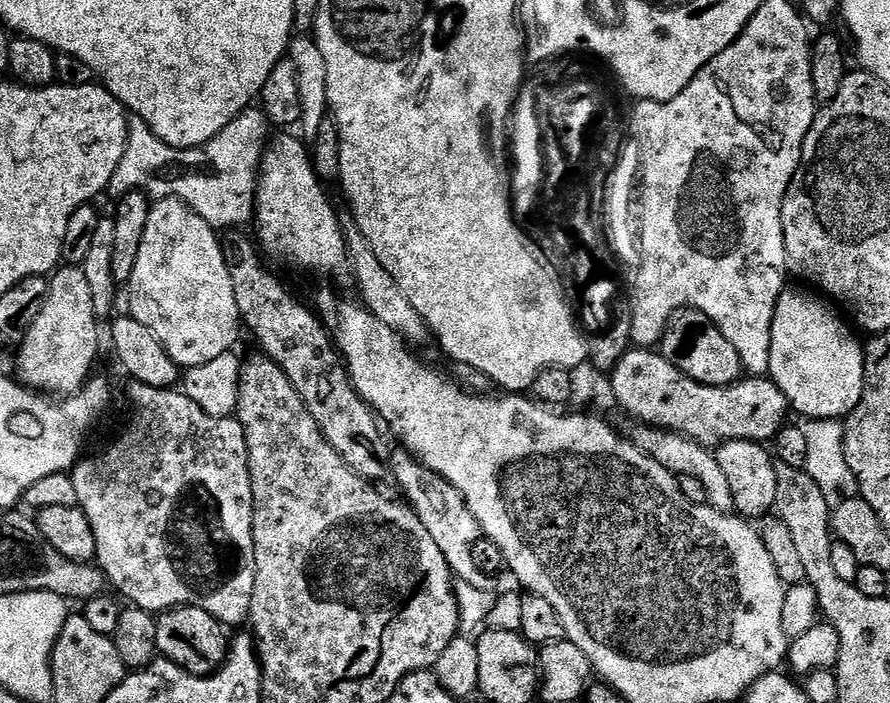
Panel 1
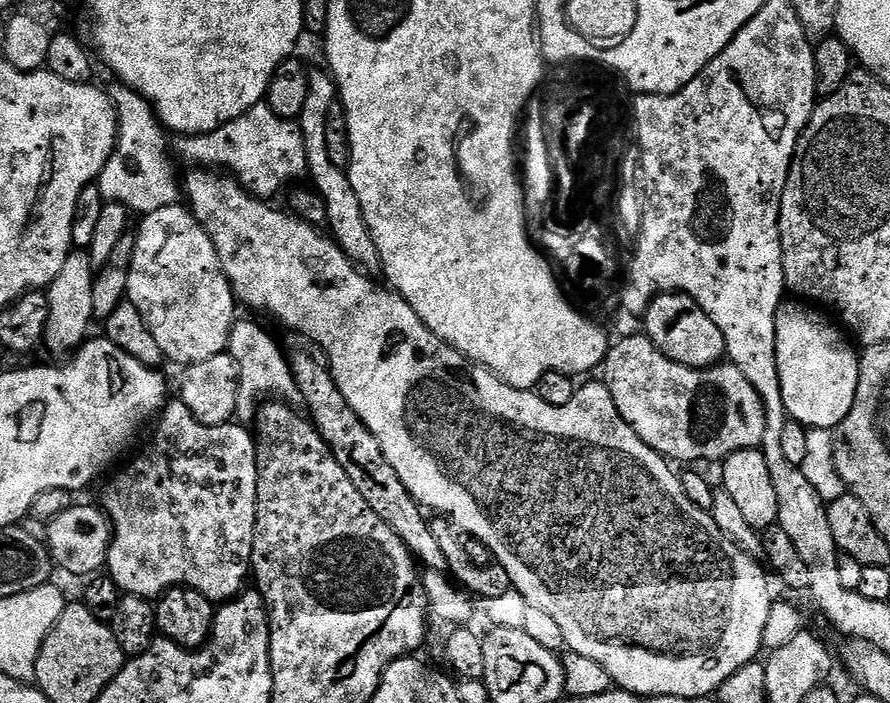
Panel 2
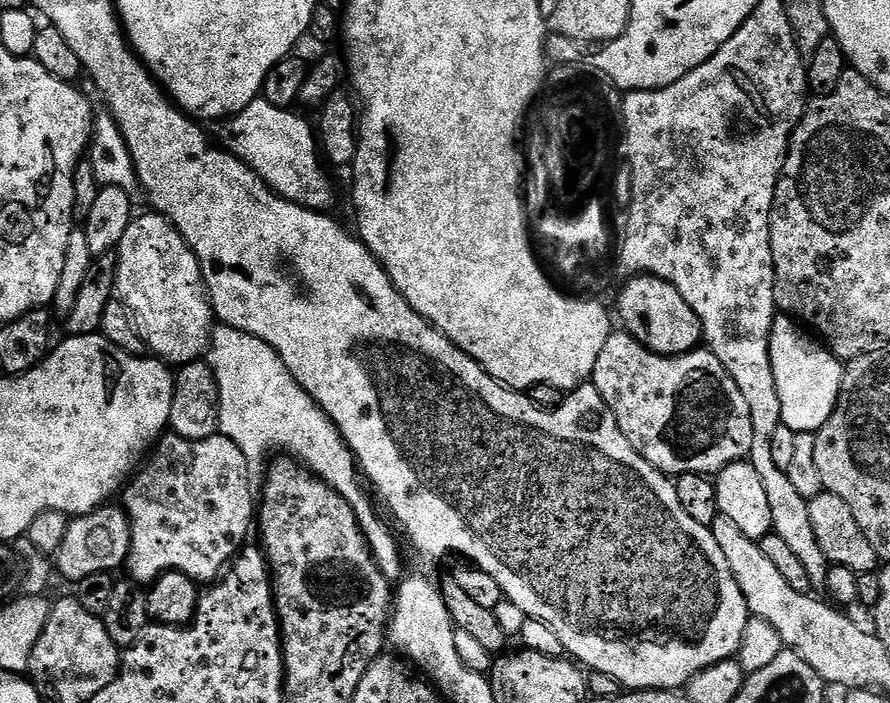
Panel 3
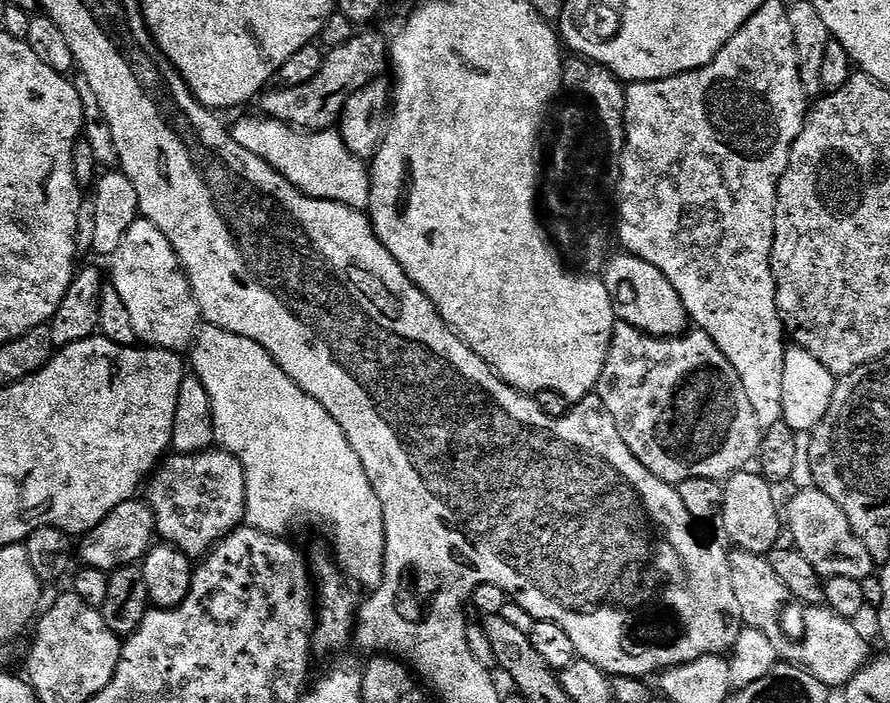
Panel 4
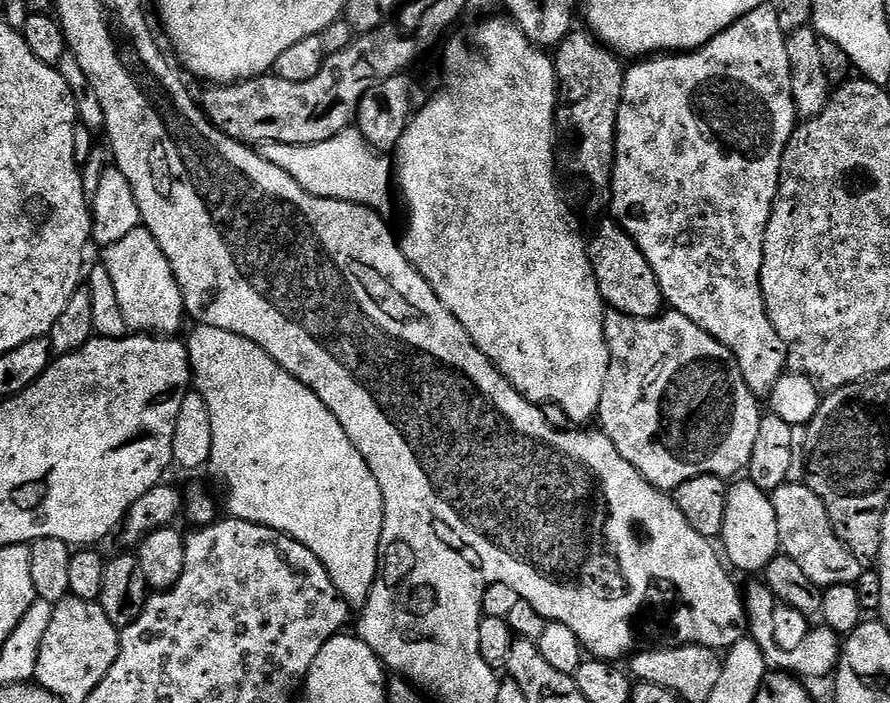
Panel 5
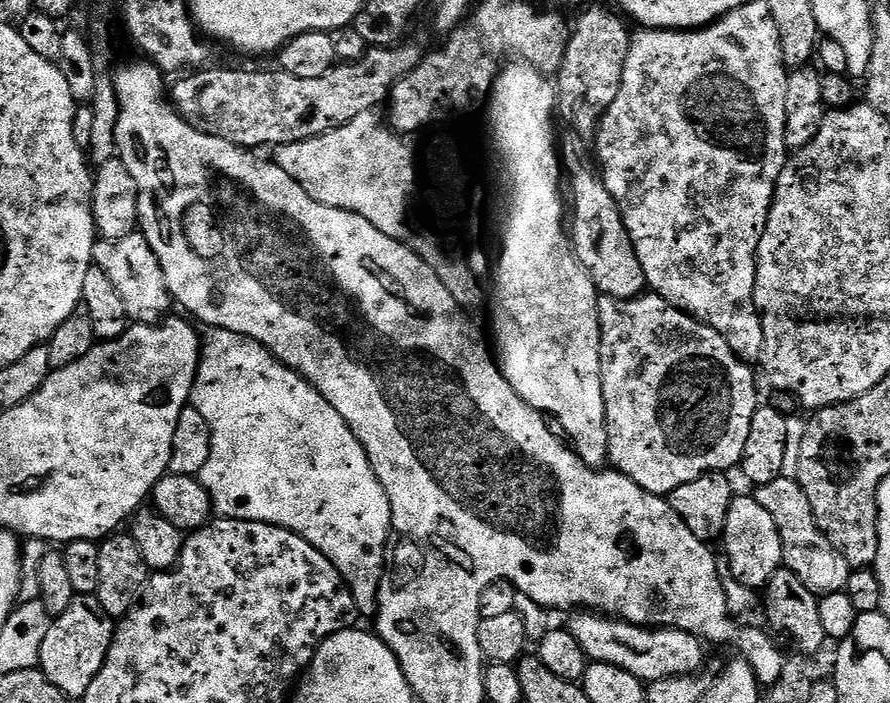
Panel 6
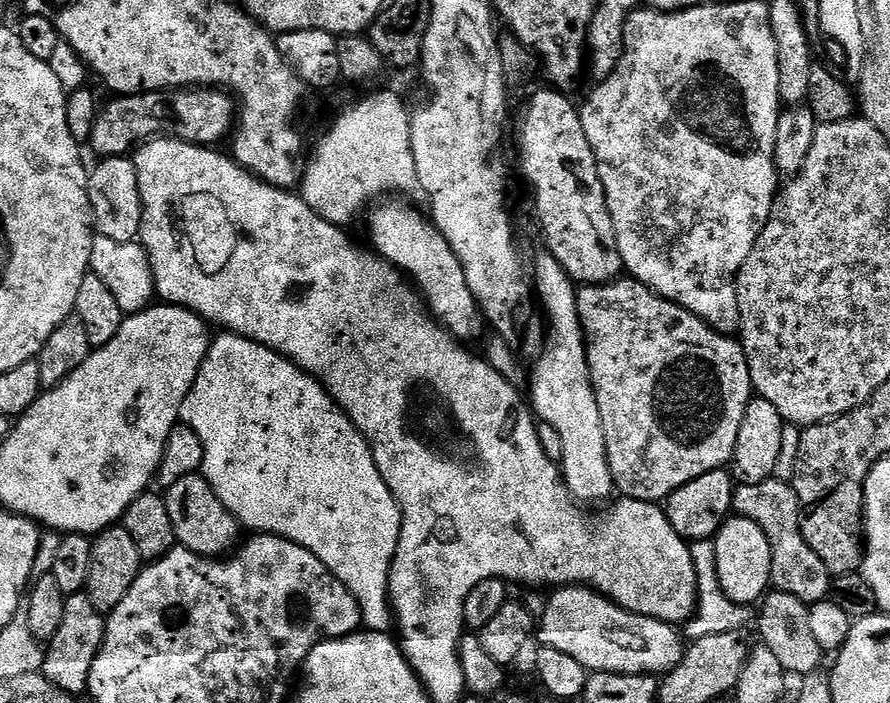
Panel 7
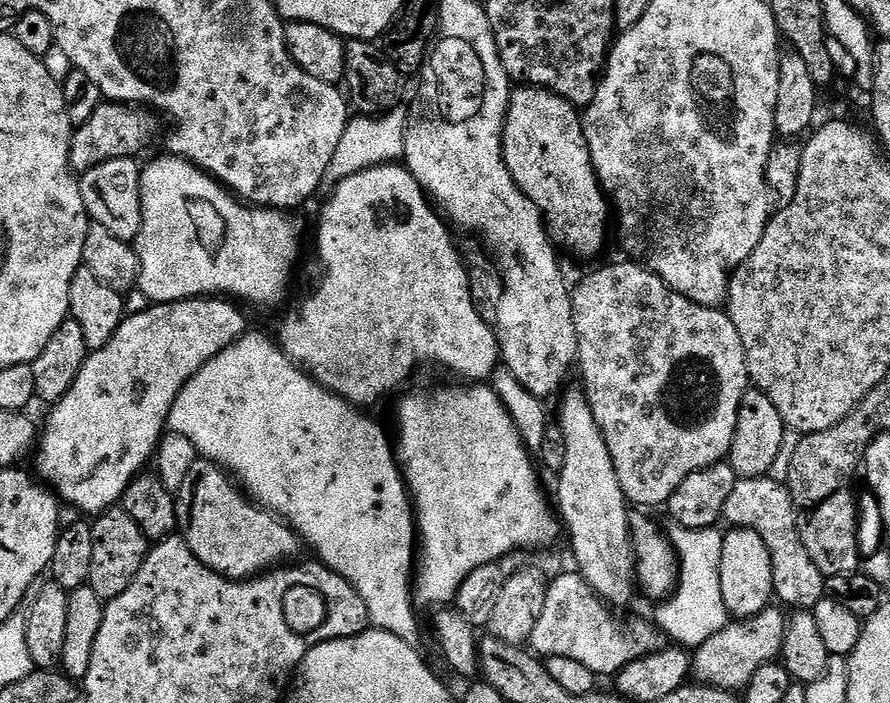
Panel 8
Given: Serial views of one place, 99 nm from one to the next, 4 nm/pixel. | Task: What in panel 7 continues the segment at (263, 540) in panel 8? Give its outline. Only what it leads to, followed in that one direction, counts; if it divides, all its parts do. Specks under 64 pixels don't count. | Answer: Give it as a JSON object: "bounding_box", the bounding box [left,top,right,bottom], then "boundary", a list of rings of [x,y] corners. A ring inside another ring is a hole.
{"bounding_box":[164,474,242,558],"boundary":[[[190,474],[174,482],[174,486],[167,489],[164,501],[172,529],[176,532],[176,544],[179,547],[188,548],[200,556],[209,558],[223,557],[237,547],[242,529],[222,506],[222,502],[216,497],[203,475]]]}

